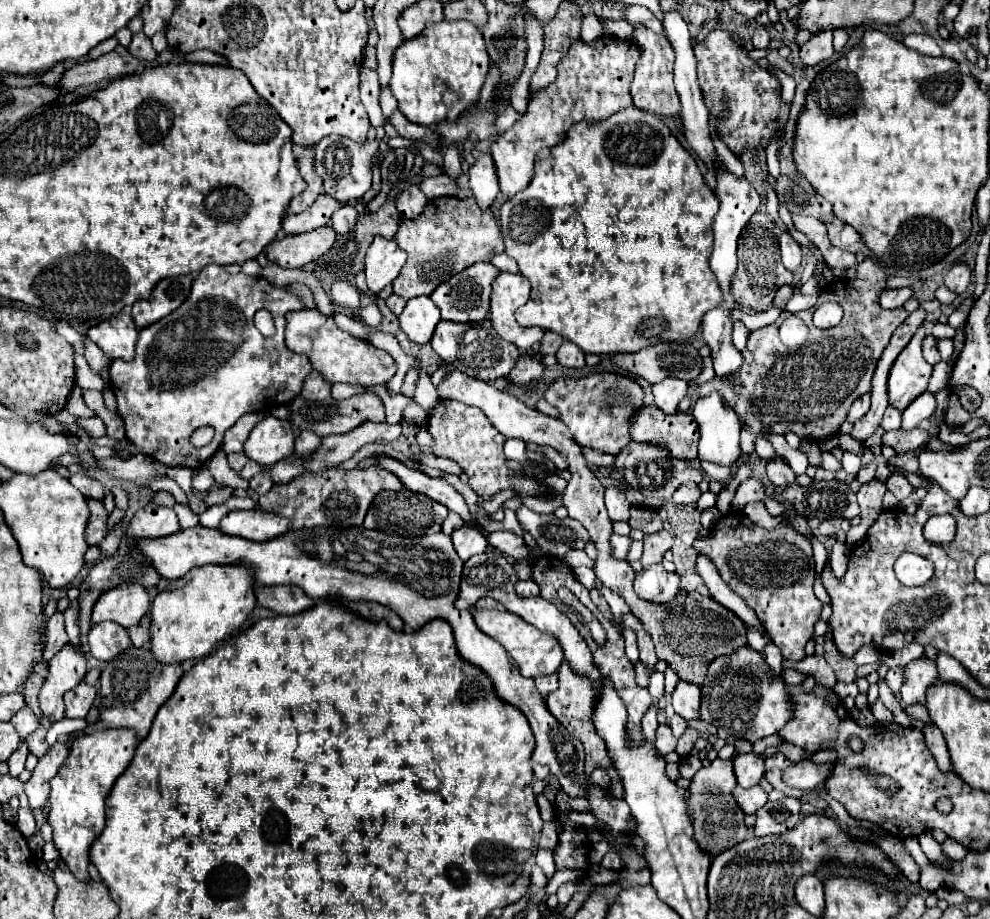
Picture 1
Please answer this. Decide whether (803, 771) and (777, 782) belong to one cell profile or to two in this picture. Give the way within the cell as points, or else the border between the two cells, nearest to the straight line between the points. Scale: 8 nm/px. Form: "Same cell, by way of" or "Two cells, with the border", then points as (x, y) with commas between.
Two cells, with the border (782, 770), (782, 780), (784, 780), (784, 784), (786, 784), (786, 786), (789, 786), (790, 788), (796, 788), (801, 791), (809, 792)

